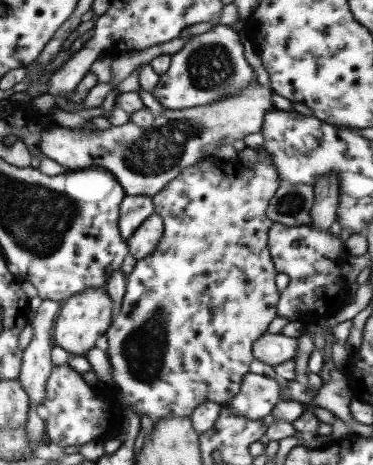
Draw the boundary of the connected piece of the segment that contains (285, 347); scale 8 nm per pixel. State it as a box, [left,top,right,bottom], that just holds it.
[252,333,298,367]

